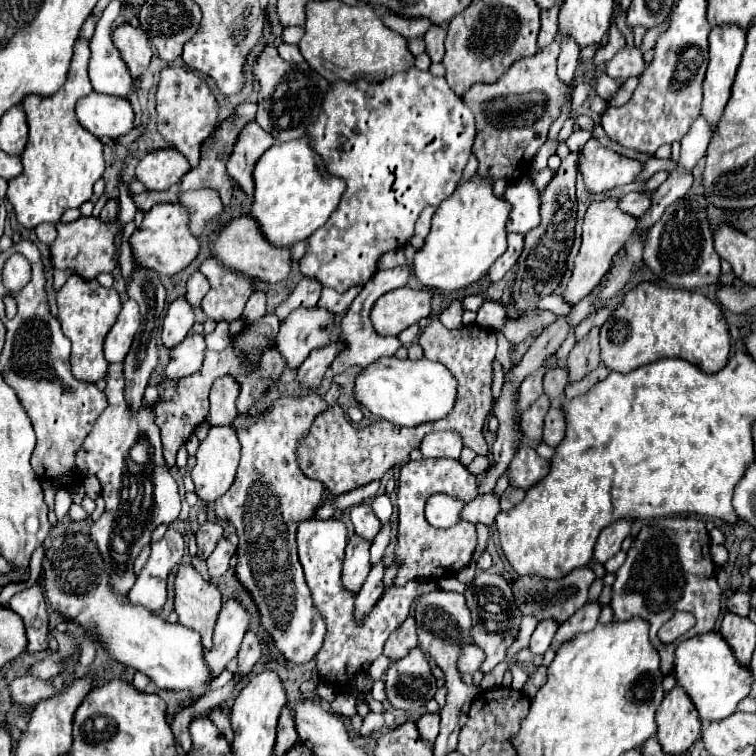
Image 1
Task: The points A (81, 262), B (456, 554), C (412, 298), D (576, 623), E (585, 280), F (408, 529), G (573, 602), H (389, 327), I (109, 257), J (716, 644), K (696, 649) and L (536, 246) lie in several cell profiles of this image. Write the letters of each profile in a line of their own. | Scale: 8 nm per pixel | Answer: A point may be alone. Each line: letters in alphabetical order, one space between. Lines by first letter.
A I
B F
C H
D
E
G
J K
L

